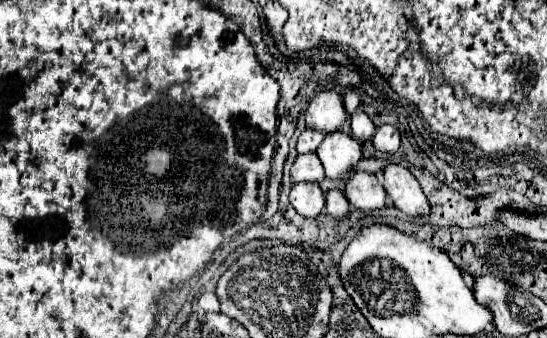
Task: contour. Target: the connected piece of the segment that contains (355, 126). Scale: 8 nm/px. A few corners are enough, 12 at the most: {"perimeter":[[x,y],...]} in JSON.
{"perimeter":[[363,110],[351,114],[357,140],[373,138],[375,126]]}

